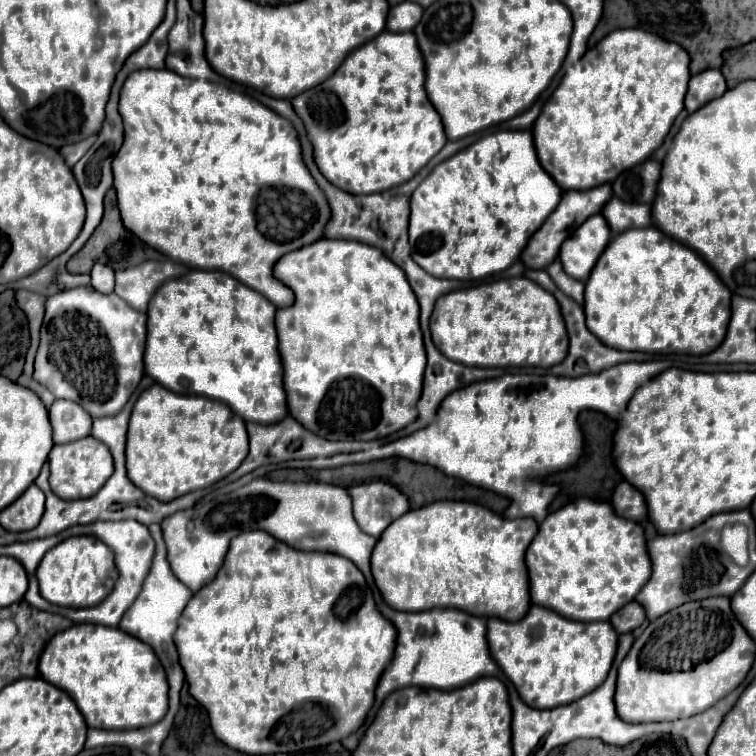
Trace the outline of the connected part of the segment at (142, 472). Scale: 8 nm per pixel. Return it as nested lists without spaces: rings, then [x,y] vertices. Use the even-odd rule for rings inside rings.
[[[158,383],[136,401],[126,439],[128,477],[146,495],[172,501],[194,489],[204,489],[240,467],[248,455],[244,421],[220,401],[198,395],[178,395]]]

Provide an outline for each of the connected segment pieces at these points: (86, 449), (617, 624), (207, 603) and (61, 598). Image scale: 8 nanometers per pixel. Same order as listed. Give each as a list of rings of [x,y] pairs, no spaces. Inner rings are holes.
[[[92,435],[66,445],[54,445],[48,463],[50,463],[50,487],[62,499],[84,499],[96,495],[96,491],[110,479],[114,471],[114,459],[108,447],[102,441],[94,439]]]
[[[632,601],[628,605],[624,605],[620,611],[616,611],[616,615],[612,615],[610,623],[614,625],[614,629],[618,633],[628,633],[634,631],[636,627],[640,627],[646,619],[646,611],[638,601]]]
[[[244,531],[230,541],[226,561],[218,571],[216,579],[204,585],[190,599],[188,607],[184,609],[178,631],[174,635],[174,641],[180,653],[180,665],[184,667],[190,685],[190,693],[196,701],[200,701],[206,707],[210,715],[212,731],[218,735],[218,739],[242,753],[264,755],[264,753],[294,753],[312,747],[330,745],[334,741],[346,739],[356,729],[360,729],[368,717],[368,711],[374,705],[374,691],[378,687],[380,675],[392,661],[390,657],[394,655],[394,647],[396,647],[396,627],[376,609],[372,589],[366,585],[364,575],[350,559],[336,553],[300,551],[272,537],[266,531]]]
[[[68,537],[52,547],[38,565],[36,571],[40,583],[40,595],[46,601],[60,607],[94,607],[106,599],[118,579],[114,551],[96,537]]]

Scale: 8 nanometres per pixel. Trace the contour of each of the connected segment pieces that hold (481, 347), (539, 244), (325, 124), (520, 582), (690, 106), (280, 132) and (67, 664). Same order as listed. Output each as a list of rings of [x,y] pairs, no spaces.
[[[526,277],[498,279],[438,297],[430,331],[442,355],[470,367],[552,367],[568,355],[568,333],[558,301]]]
[[[612,185],[594,187],[592,191],[564,191],[562,201],[556,207],[556,211],[552,211],[552,215],[544,221],[540,231],[536,231],[536,235],[532,235],[532,239],[528,241],[528,247],[522,251],[522,257],[520,257],[522,263],[530,269],[546,269],[558,257],[558,251],[560,251],[560,245],[564,243],[564,239],[568,235],[572,235],[574,229],[580,227],[580,223],[584,223],[584,219],[600,213],[600,207],[604,207],[604,203],[608,203],[608,199],[612,199]]]
[[[382,31],[376,39],[352,51],[332,77],[294,97],[292,105],[306,125],[314,145],[314,159],[324,177],[354,195],[380,193],[406,183],[448,141],[442,119],[424,91],[424,59],[420,59],[420,49],[412,33]]]
[[[434,501],[404,513],[378,539],[372,575],[394,609],[456,607],[480,617],[524,619],[530,601],[526,549],[538,533],[534,519],[506,519],[470,501]]]
[[[708,69],[690,79],[688,95],[686,95],[686,111],[694,113],[712,99],[718,99],[726,91],[726,81],[718,69]]]
[[[138,69],[130,73],[120,91],[120,115],[124,121],[124,143],[116,155],[116,161],[112,163],[112,169],[114,169],[114,187],[116,187],[116,193],[120,193],[118,205],[120,205],[124,225],[130,231],[134,231],[144,243],[148,243],[150,247],[158,249],[160,253],[168,255],[174,261],[180,261],[192,269],[224,271],[240,279],[248,287],[260,291],[276,307],[290,307],[294,303],[292,289],[286,287],[282,281],[278,281],[272,269],[276,261],[284,257],[286,253],[306,247],[308,243],[314,243],[320,237],[324,237],[324,229],[332,217],[324,191],[318,187],[316,179],[310,175],[302,159],[300,139],[296,135],[294,125],[246,93],[238,93],[234,89],[228,89],[218,83],[210,83],[206,79],[188,79],[170,69]]]
[[[82,623],[52,637],[40,657],[40,677],[70,693],[88,727],[138,729],[168,713],[168,681],[160,659],[152,647],[118,627]]]

